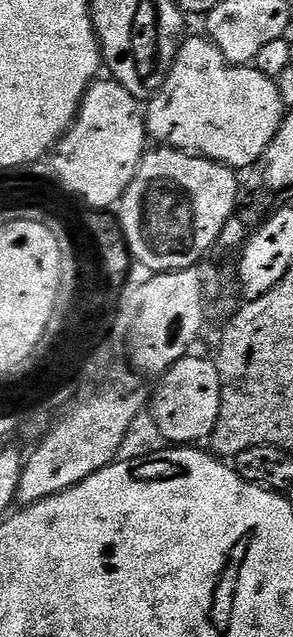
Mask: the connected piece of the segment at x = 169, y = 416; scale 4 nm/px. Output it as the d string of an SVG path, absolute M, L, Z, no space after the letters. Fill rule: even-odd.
M196 355L185 356L164 374L154 400L153 419L164 440L174 446L192 446L207 441L215 432L220 417L221 374L213 359Z

